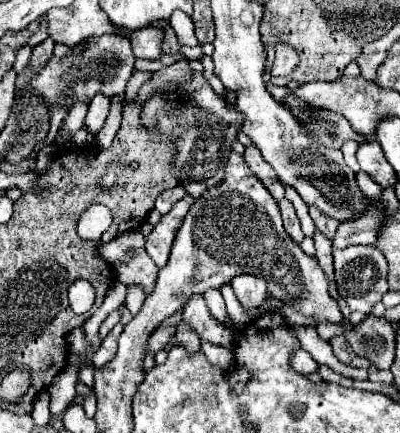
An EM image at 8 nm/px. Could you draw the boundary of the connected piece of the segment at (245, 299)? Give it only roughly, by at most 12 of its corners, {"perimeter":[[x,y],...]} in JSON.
{"perimeter":[[240,274],[230,280],[246,310],[262,310],[266,282]]}

